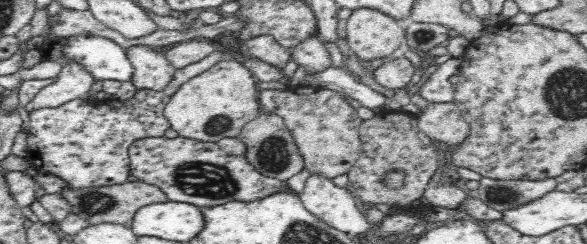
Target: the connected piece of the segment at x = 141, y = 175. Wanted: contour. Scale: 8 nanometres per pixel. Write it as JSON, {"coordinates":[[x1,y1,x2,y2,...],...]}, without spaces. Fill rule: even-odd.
{"coordinates":[[181,136,172,139,148,137,133,142,128,155,131,175,139,181,159,187,169,201,207,207,229,201,250,202,284,190,284,182,261,175,247,162,245,155,228,154,219,147,218,142,197,141]]}

